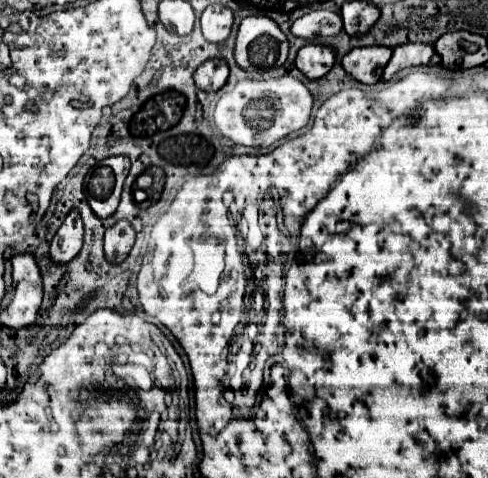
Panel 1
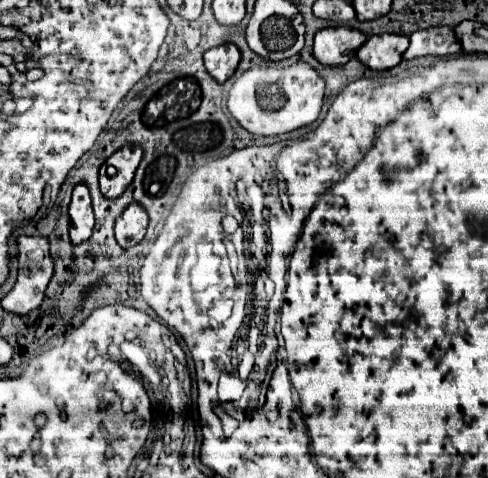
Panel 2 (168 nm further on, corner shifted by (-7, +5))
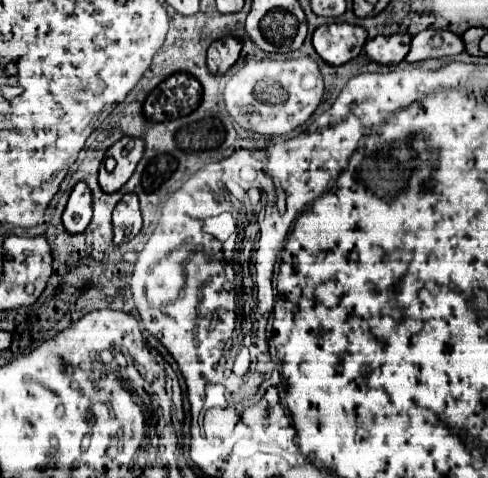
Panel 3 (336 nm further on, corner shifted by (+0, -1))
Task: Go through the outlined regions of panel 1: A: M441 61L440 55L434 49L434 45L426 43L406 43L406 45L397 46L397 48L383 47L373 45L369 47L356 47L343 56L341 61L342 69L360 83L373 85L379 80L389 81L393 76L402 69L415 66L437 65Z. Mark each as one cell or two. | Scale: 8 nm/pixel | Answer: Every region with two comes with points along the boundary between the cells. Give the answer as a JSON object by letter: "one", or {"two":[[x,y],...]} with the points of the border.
{"A":{"two":[[393,49],[386,64],[380,79]]}}

